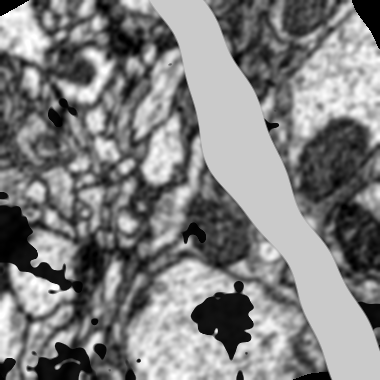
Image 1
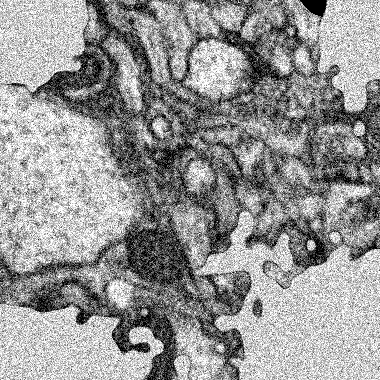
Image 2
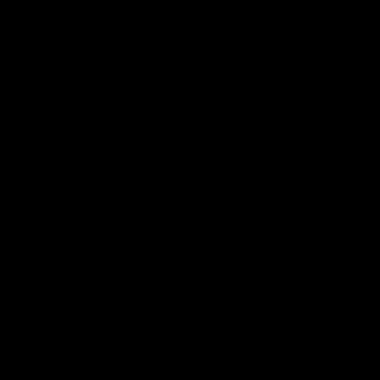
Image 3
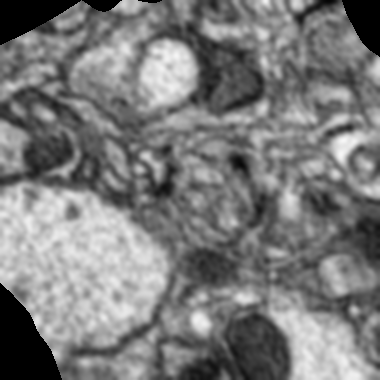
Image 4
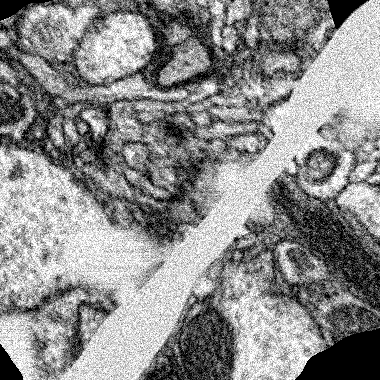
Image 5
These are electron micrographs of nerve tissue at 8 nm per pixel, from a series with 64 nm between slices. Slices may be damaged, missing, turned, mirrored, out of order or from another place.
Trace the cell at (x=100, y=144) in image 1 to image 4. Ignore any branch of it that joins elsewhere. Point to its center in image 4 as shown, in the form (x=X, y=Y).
(x=290, y=212)

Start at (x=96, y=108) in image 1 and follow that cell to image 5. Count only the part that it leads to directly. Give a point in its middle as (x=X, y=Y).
(x=247, y=144)

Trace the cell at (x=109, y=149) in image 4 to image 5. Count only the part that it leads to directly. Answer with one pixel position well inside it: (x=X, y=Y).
(x=72, y=136)

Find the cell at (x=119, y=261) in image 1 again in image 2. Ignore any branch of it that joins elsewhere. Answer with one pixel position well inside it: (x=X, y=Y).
(x=161, y=129)

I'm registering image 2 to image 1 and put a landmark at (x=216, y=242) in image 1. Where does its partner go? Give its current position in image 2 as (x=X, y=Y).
(x=154, y=249)

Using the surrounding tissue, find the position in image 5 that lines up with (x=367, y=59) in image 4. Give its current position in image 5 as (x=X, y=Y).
(x=312, y=24)

